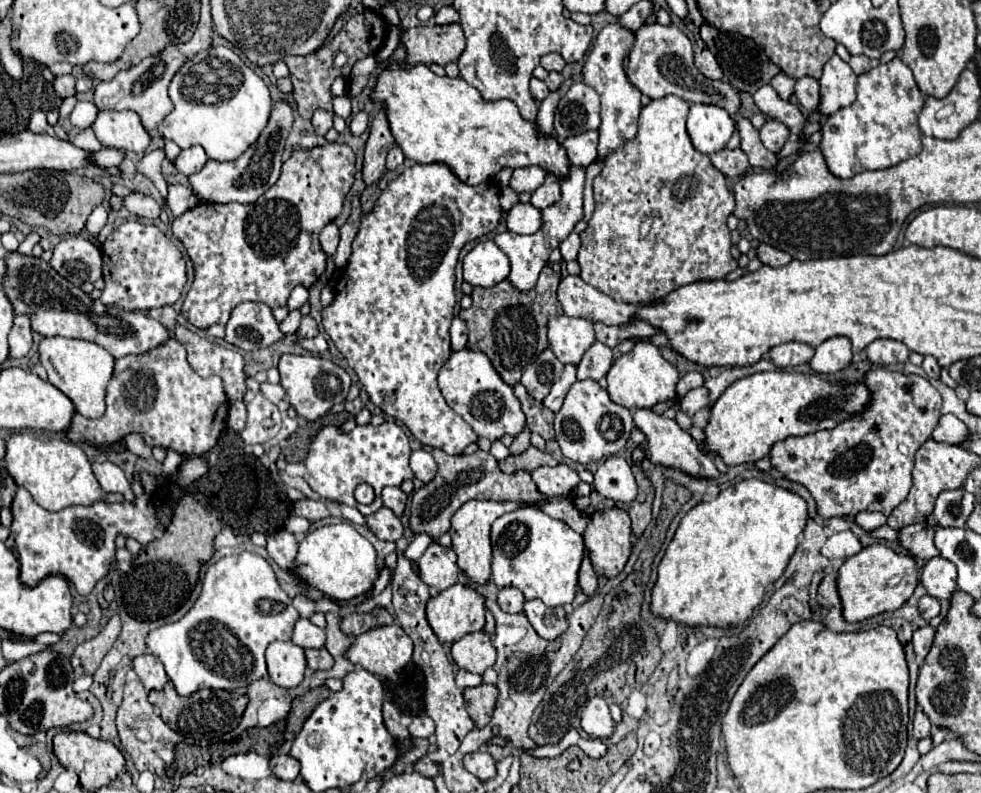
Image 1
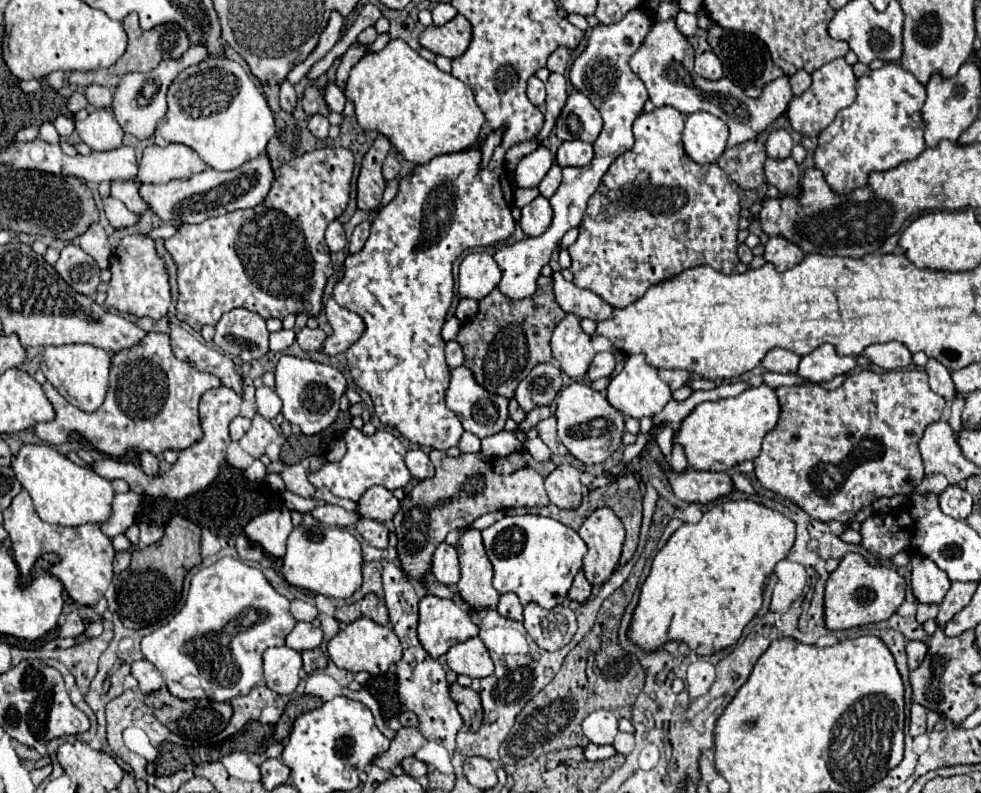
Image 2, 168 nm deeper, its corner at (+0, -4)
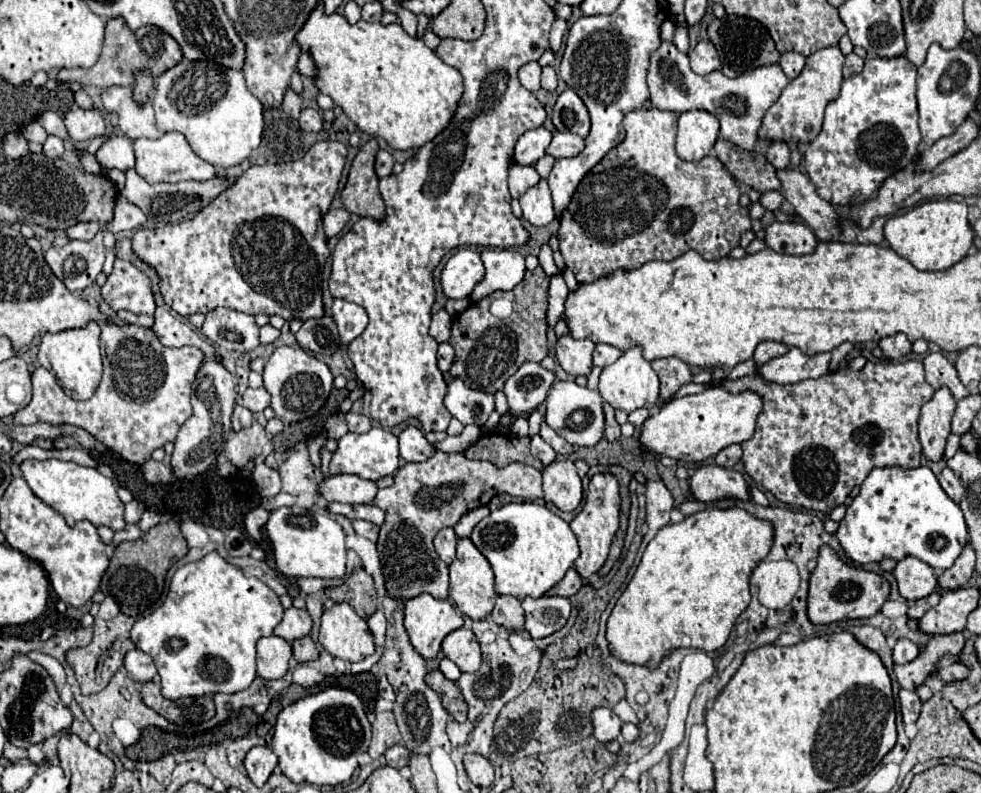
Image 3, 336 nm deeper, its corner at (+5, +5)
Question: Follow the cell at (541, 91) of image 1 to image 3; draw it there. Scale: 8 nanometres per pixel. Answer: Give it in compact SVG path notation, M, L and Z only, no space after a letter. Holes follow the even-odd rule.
M531 61L531 63L525 63L521 69L519 69L519 81L525 89L529 91L539 91L539 75L541 75L541 67L537 61Z

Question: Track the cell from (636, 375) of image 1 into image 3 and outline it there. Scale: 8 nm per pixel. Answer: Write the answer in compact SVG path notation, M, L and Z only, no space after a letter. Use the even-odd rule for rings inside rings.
M639 345L623 351L623 355L607 365L599 377L599 393L603 395L603 399L613 407L613 409L623 409L627 413L639 409L639 407L647 407L651 409L659 397L659 377L655 377L655 371L651 369L651 363L643 359L643 349L639 349Z

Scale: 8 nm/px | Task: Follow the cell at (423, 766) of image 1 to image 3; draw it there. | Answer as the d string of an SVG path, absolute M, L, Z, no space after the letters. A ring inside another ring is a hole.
M393 745L391 749L385 751L385 759L387 759L387 765L401 769L409 765L409 751L403 745Z

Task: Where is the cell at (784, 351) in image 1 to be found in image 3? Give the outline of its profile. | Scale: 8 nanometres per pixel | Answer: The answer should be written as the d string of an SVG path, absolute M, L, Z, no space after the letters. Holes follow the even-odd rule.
M763 341L763 343L757 345L753 359L757 361L757 365L765 365L765 363L771 361L771 359L783 357L787 351L789 351L789 347L783 345L783 343L777 343L777 341Z

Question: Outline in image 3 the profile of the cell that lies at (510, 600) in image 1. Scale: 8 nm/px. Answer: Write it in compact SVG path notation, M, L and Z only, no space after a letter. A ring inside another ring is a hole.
M499 595L491 613L491 621L505 625L507 629L523 629L523 609L519 599L513 595Z

